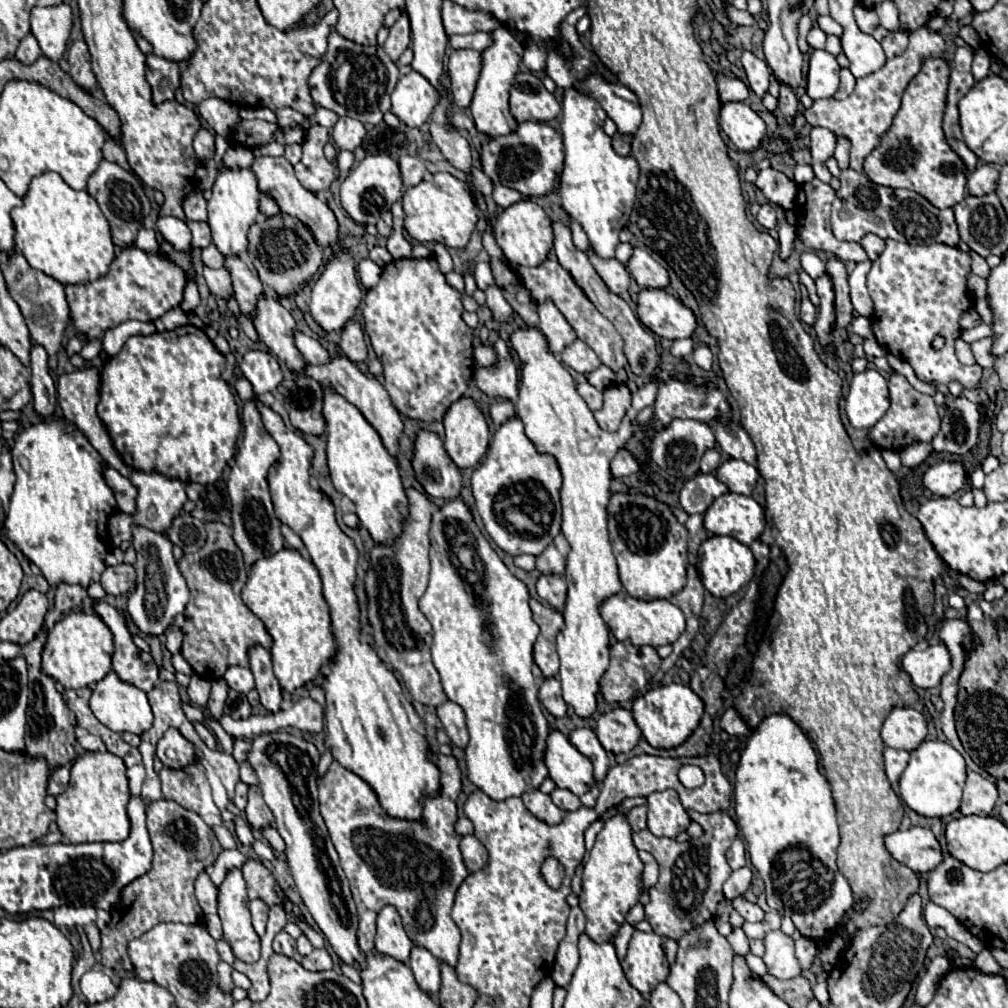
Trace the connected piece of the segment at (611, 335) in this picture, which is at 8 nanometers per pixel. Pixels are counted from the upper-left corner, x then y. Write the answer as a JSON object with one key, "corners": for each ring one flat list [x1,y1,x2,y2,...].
{"corners":[[545,260,535,268,519,266,519,280,531,292,537,304,543,304,543,300,551,300,559,308,559,312,567,318,571,328,577,332,577,338,589,344,605,366,609,366,615,372,627,366,627,356,623,352,623,338,619,336,619,332,615,332,615,326,591,304,591,300,587,300,585,292,575,284,573,276,557,260]]}

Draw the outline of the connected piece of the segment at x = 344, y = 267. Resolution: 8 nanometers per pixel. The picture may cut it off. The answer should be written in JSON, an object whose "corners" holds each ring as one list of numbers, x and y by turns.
{"corners":[[337,250,333,260,327,264,325,272,313,284,313,294,311,294,311,304,309,304,311,316,325,332,341,332,343,326,349,320,353,320,359,302,361,302,361,290,359,290,359,282,355,276,353,256,349,252]]}

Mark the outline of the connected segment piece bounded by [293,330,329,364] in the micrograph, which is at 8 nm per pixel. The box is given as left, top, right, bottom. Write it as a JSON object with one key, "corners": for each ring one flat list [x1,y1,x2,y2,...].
{"corners":[[295,330,293,340,295,340,297,350,303,354,303,358,305,358,307,362,311,362,311,364,325,364,325,362,329,360,329,352,327,352,317,340,305,336,303,332]]}

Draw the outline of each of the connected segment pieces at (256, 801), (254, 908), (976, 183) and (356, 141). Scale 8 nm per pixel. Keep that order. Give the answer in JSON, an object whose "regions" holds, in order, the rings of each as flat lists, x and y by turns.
{"regions":[[[259,786,249,788,249,804,245,808,245,818,251,824,251,828,257,832,263,832,265,828,275,828,273,812,265,804,263,794,259,792]],[[251,900,249,902,251,908,251,916,253,916,253,928,259,936,265,934,265,924,267,924,267,914,269,914,269,906,263,904,263,900]],[[993,164,979,166,967,180,967,188,973,196,985,196,989,192,995,192,999,180,999,170]],[[339,118,333,126,333,142,339,150,353,152,360,146,365,138,366,130,359,120,353,118]]]}

